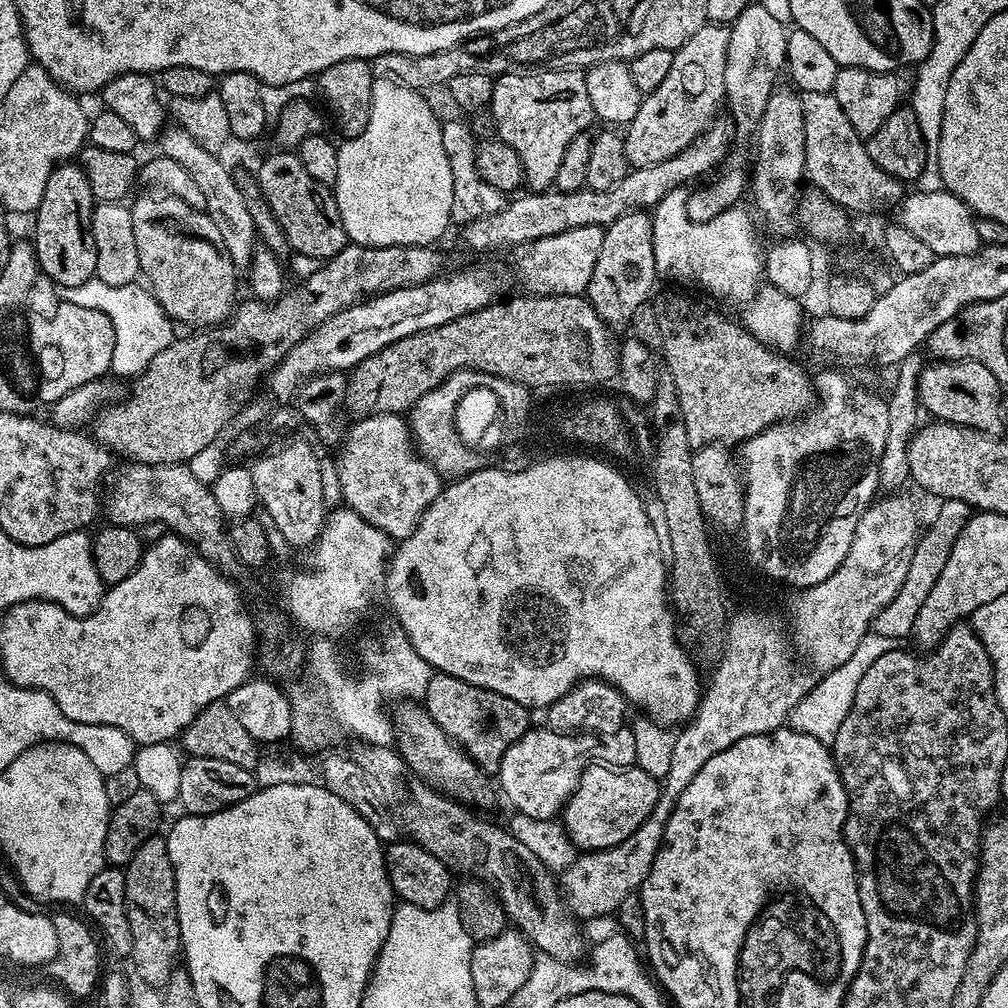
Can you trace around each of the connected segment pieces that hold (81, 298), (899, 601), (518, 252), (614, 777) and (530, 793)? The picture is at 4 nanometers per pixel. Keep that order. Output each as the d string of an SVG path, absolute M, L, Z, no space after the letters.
M93 278L82 286L57 287L57 301L86 306L90 310L104 312L114 326L114 358L111 371L124 376L128 372L128 348L137 348L144 358L151 358L174 339L173 321L164 313L164 307L143 283L135 282L128 285L110 286L109 283Z
M947 498L940 506L930 528L927 527L916 542L914 556L911 559L910 569L907 571L902 588L898 590L895 598L872 620L871 629L882 634L883 637L898 637L902 640L913 633L916 616L918 616L924 600L930 594L932 586L936 584L938 576L946 566L954 539L974 513L973 507L960 499Z
M578 226L578 230L566 230L562 234L554 234L550 238L538 238L527 244L517 244L511 249L512 264L516 267L516 276L525 284L529 293L537 296L578 296L587 289L590 278L594 274L594 262L598 262L598 254L602 250L604 228L598 226Z
M589 763L583 769L577 788L562 811L562 825L577 849L602 852L630 838L654 810L660 797L660 784L635 766L608 768L607 763Z
M548 726L529 727L528 732L522 734L522 738L518 738L518 742L514 742L514 746L510 746L510 750L506 750L506 754L502 754L498 773L500 788L517 813L529 815L530 818L553 819L552 808L556 808L556 800L560 800L560 792L564 792L564 784L560 784L560 780L552 780L552 772L556 772L556 768L560 768L560 764L564 764L564 760L572 760L572 744L568 744L568 737L563 731L555 731Z

